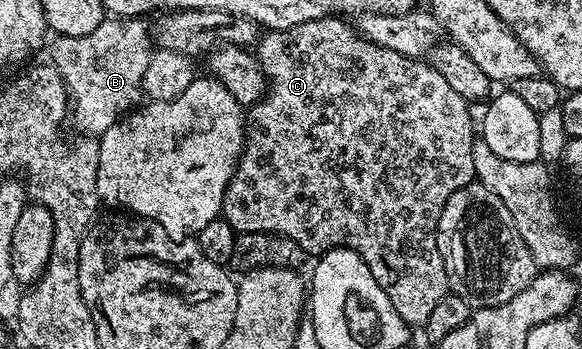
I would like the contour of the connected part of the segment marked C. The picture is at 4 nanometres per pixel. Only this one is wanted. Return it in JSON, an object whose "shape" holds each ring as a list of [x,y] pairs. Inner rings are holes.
{"shape":[[[327,16],[326,18],[318,18],[310,22],[302,22],[293,28],[283,30],[268,30],[257,39],[254,45],[254,55],[260,68],[264,71],[264,79],[268,82],[268,91],[254,105],[251,105],[246,112],[246,143],[244,152],[240,159],[236,162],[236,173],[232,175],[232,180],[228,183],[228,189],[224,195],[224,207],[222,209],[222,218],[226,222],[230,222],[233,230],[239,234],[241,232],[277,232],[286,238],[290,238],[294,242],[298,242],[298,246],[302,246],[302,250],[306,254],[323,254],[331,250],[331,248],[349,248],[354,250],[366,262],[366,266],[370,266],[370,274],[374,278],[374,282],[378,282],[378,286],[382,286],[382,290],[386,290],[386,298],[390,298],[390,306],[394,306],[394,310],[398,310],[398,318],[402,318],[402,322],[406,322],[410,326],[423,326],[426,318],[430,318],[430,313],[434,311],[434,305],[444,296],[449,295],[448,275],[446,274],[446,266],[440,257],[438,250],[438,242],[436,241],[436,231],[438,230],[438,222],[442,218],[442,210],[446,206],[446,202],[450,198],[450,194],[454,194],[458,190],[462,190],[462,186],[473,183],[476,171],[474,170],[474,154],[472,153],[472,142],[474,133],[472,133],[472,112],[468,101],[462,98],[462,94],[457,94],[450,85],[442,79],[442,74],[438,74],[438,70],[434,70],[431,64],[423,59],[415,60],[409,56],[397,54],[394,50],[386,50],[386,46],[378,46],[374,42],[370,42],[366,37],[360,35],[351,23],[347,24],[347,19],[340,16]]]}

